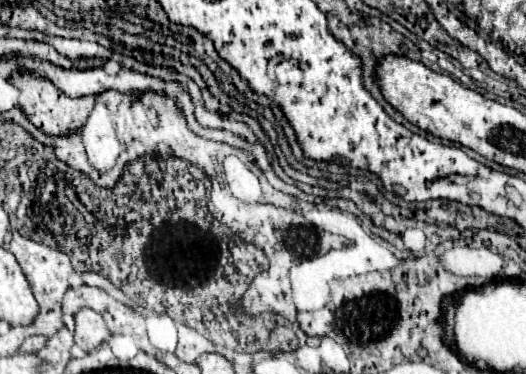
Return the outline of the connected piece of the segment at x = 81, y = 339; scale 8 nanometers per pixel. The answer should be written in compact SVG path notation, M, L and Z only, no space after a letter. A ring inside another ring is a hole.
M82 308L76 314L74 342L78 344L78 348L82 348L84 352L92 352L108 338L110 338L110 330L106 328L106 324L98 312L94 312L90 308Z

